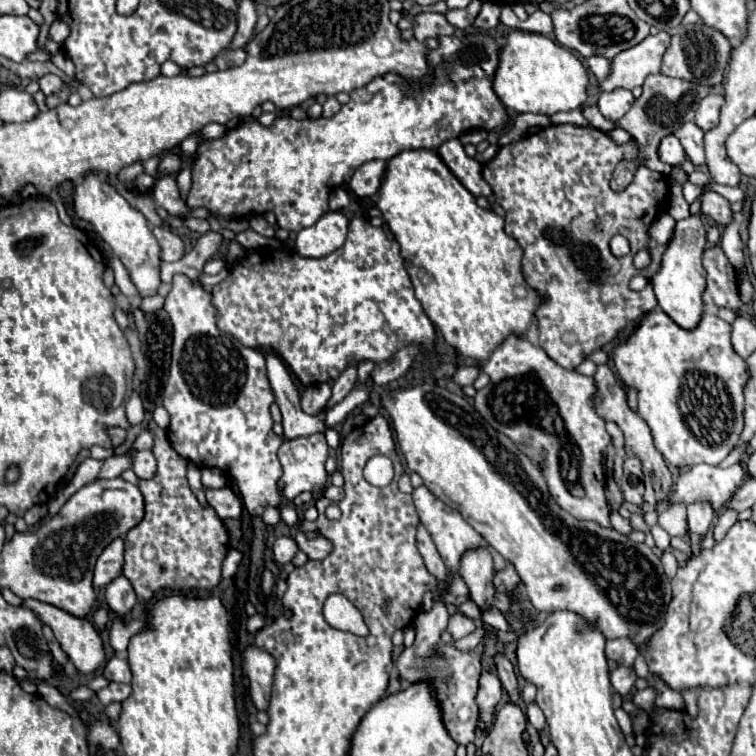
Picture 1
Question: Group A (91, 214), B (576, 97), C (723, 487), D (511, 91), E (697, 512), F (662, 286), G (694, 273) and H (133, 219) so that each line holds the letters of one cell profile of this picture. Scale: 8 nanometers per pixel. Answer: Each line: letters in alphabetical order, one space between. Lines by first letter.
A H
B D
C
E
F G

